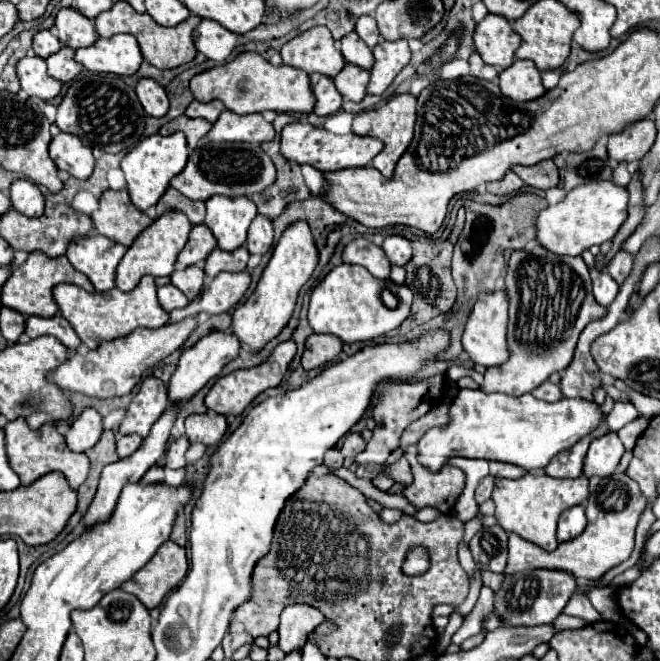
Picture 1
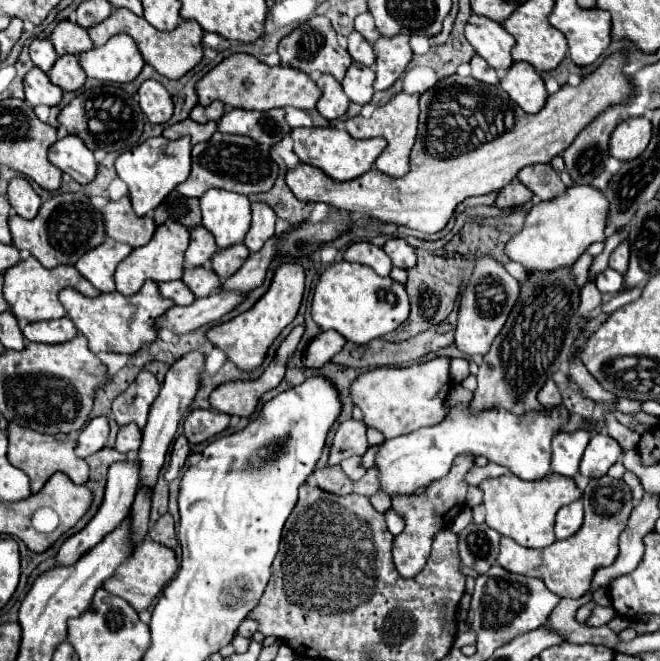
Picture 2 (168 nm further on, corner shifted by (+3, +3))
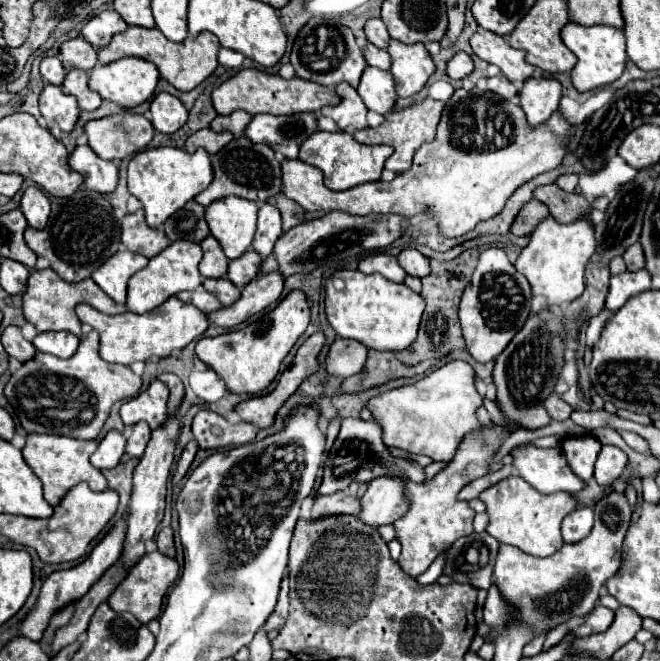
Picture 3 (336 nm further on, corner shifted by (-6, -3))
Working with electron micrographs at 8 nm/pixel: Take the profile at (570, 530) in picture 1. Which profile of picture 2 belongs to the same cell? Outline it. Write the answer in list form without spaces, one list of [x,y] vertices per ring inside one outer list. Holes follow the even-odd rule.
[[[581,500],[569,504],[569,506],[563,506],[559,512],[557,512],[557,518],[555,518],[555,536],[559,540],[563,538],[569,538],[573,536],[583,524],[583,504]]]

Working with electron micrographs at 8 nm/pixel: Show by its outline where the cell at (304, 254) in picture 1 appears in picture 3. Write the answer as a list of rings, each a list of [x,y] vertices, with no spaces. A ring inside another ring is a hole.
[[[292,290],[272,312],[244,326],[242,330],[226,332],[214,338],[200,338],[196,344],[196,354],[218,376],[224,378],[228,390],[248,394],[262,392],[276,378],[280,362],[296,344],[296,340],[304,334],[308,322],[310,322],[308,298],[302,290]]]

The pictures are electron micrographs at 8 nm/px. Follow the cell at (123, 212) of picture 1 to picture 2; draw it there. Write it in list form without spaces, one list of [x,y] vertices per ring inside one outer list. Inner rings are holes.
[[[125,196],[117,202],[109,202],[103,210],[105,232],[117,242],[125,242],[133,248],[145,246],[155,234],[155,220],[151,216],[137,216],[131,208],[131,200]]]

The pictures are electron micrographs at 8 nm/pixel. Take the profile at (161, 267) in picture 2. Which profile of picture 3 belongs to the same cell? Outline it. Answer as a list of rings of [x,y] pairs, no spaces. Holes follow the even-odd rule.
[[[176,240],[168,248],[164,248],[160,254],[150,258],[148,266],[140,272],[132,274],[128,280],[128,310],[136,314],[150,312],[152,308],[160,306],[166,298],[182,292],[182,290],[196,290],[202,284],[202,276],[198,272],[198,262],[202,260],[200,244],[188,242],[188,240]]]

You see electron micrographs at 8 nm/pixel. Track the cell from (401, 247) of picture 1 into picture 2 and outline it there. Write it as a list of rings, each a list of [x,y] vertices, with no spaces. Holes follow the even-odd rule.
[[[391,238],[387,240],[387,244],[383,246],[385,252],[389,254],[389,258],[393,260],[393,264],[397,268],[403,268],[403,270],[409,270],[417,264],[417,256],[415,256],[415,248],[411,248],[405,240],[401,238]]]

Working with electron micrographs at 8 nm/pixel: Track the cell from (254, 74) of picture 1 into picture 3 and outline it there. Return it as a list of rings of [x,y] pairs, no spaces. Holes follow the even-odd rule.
[[[256,68],[240,70],[236,76],[222,82],[212,92],[212,102],[218,114],[230,114],[234,110],[244,110],[248,114],[296,114],[296,112],[318,112],[322,106],[336,106],[340,98],[328,86],[308,82],[304,78],[284,80],[278,74],[266,74]]]

